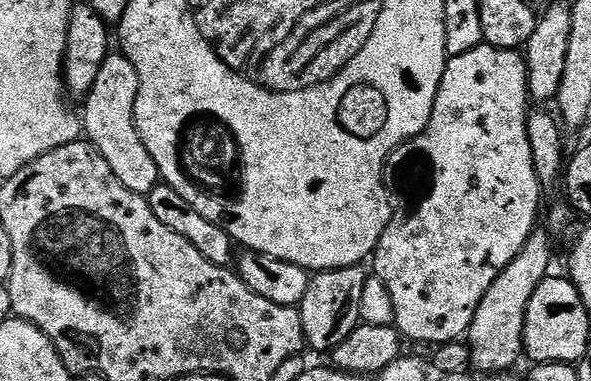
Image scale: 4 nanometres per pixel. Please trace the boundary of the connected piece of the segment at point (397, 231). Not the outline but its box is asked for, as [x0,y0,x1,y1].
[372,44,544,347]

